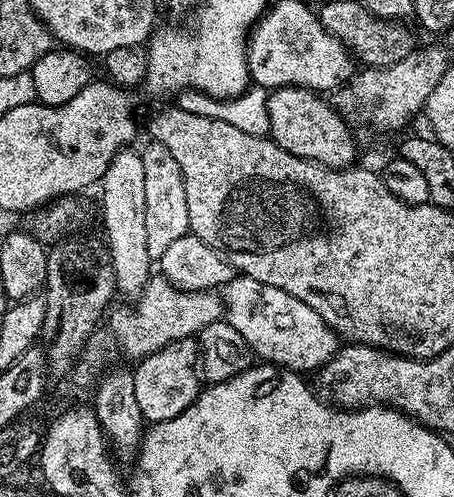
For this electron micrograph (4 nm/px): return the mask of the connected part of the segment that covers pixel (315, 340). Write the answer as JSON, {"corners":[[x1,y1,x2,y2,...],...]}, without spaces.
{"corners":[[234,276,222,288,222,297,226,321,238,328,242,340,246,340,257,359,286,370,316,372,335,356,338,349,336,331,324,323,310,304,290,296,290,292,262,284,262,280]]}

